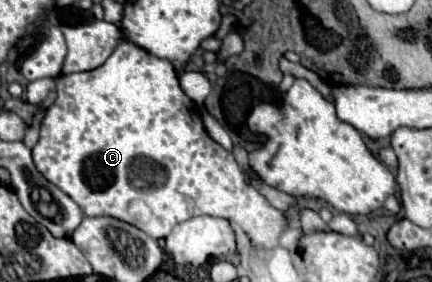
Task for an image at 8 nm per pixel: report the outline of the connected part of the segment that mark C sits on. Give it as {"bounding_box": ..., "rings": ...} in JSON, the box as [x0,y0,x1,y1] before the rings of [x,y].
{"bounding_box":[33,39,289,249],"rings":[[[121,39],[111,57],[97,69],[61,75],[55,85],[57,99],[41,121],[41,137],[33,147],[37,169],[63,193],[67,193],[85,215],[111,215],[143,229],[153,239],[167,237],[171,229],[195,215],[227,217],[239,225],[253,247],[273,249],[279,245],[289,219],[275,209],[255,187],[247,185],[231,151],[213,141],[197,113],[195,103],[181,91],[175,65],[147,53],[143,47]]]}

